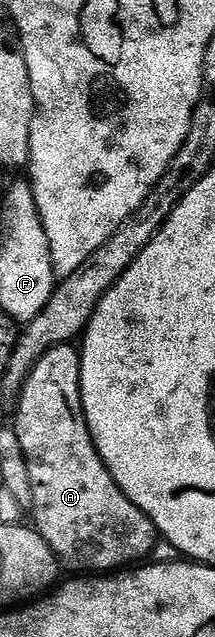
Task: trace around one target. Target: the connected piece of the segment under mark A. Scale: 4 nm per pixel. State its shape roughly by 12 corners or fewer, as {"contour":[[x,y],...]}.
{"contour":[[57,345],[17,401],[32,524],[73,575],[159,544],[97,453],[81,355]]}

